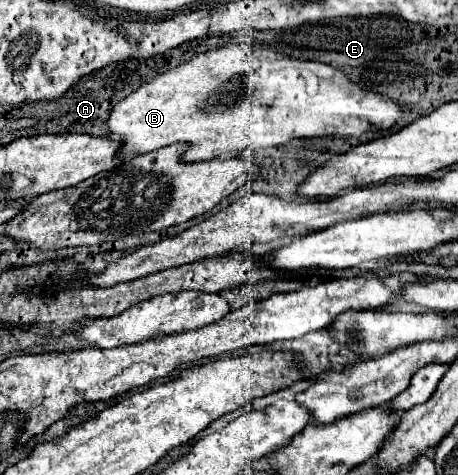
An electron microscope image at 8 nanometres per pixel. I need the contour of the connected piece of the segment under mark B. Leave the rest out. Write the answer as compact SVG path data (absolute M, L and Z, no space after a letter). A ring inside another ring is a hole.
M228 44L228 46L220 46L216 50L208 50L204 54L198 54L194 56L190 62L184 62L182 66L170 70L170 72L164 72L160 74L160 78L154 78L152 82L146 82L142 84L136 92L132 92L128 98L124 98L122 102L118 102L114 106L114 110L110 112L110 118L108 118L108 128L110 128L110 134L116 134L120 136L120 140L124 142L122 146L122 156L124 154L144 154L144 152L152 152L156 148L164 148L168 144L174 144L174 142L188 142L190 144L190 150L182 156L186 162L200 162L200 160L214 160L214 158L220 158L220 156L228 156L228 154L236 154L238 150L254 150L254 148L272 148L272 146L284 146L286 142L290 142L292 138L330 138L330 136L358 136L358 134L364 134L366 130L390 130L394 126L398 126L400 122L400 114L406 110L408 106L396 102L396 100L390 100L388 96L382 96L382 94L376 94L372 90L366 90L366 88L360 88L357 83L352 82L350 78L340 71L332 68L332 66L326 66L326 64L320 64L320 62L314 62L310 64L310 60L298 60L298 58L290 58L290 56L278 56L274 52L268 52L266 48L258 48L258 46L248 46L248 44Z

